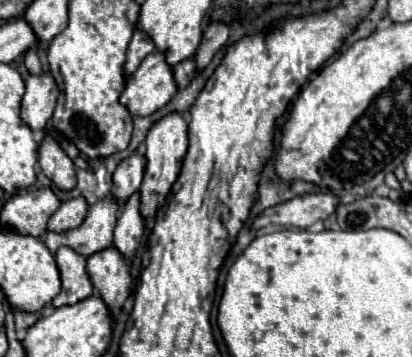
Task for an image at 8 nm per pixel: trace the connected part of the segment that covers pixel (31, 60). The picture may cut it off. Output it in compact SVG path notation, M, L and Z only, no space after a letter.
M32 46L26 56L24 56L24 62L26 62L26 68L32 72L32 74L42 74L42 64L40 64L40 58L38 58L38 52L36 52L36 46Z

